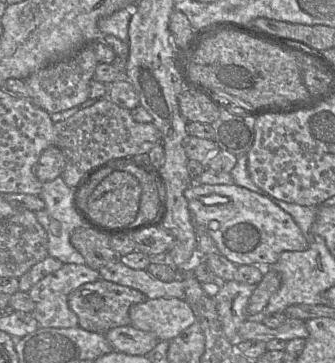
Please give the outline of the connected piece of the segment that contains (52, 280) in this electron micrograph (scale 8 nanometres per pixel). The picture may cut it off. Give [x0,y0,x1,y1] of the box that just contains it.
[28,264,100,328]

